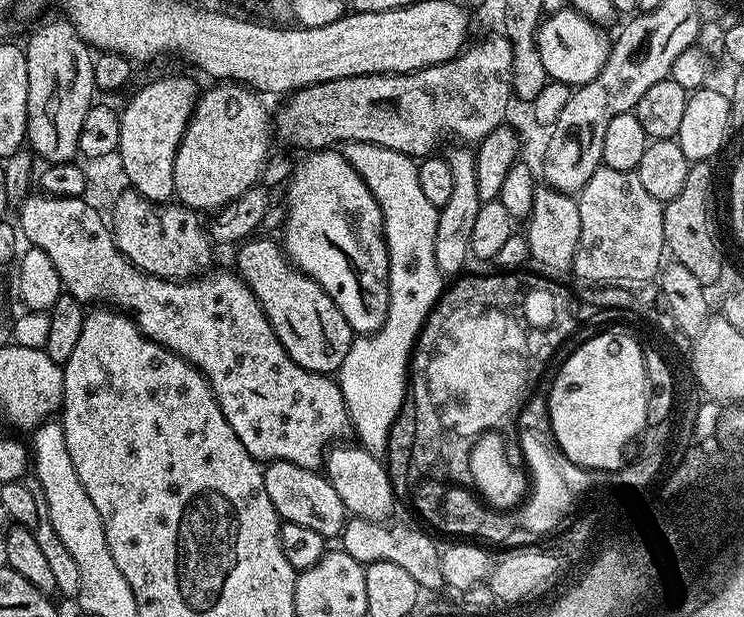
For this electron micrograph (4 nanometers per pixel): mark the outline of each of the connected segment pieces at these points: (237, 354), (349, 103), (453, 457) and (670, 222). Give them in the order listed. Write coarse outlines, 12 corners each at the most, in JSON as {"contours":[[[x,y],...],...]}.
{"contours":[[[78,196],[18,228],[64,292],[119,306],[208,379],[256,460],[319,469],[350,432],[235,271],[146,274]],[[499,31],[415,72],[295,89],[277,141],[413,158],[472,146],[512,99]],[[544,276],[457,279],[410,361],[413,460],[466,474],[573,335]],[[712,166],[689,167],[664,204],[671,259],[702,285],[726,263],[712,233]]]}

